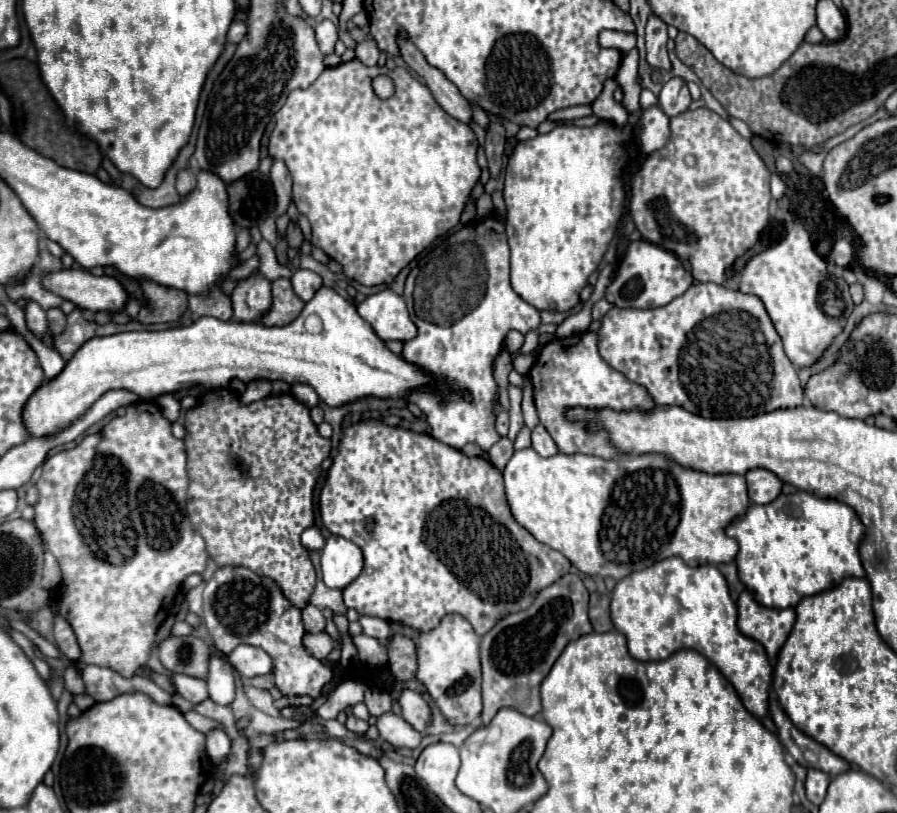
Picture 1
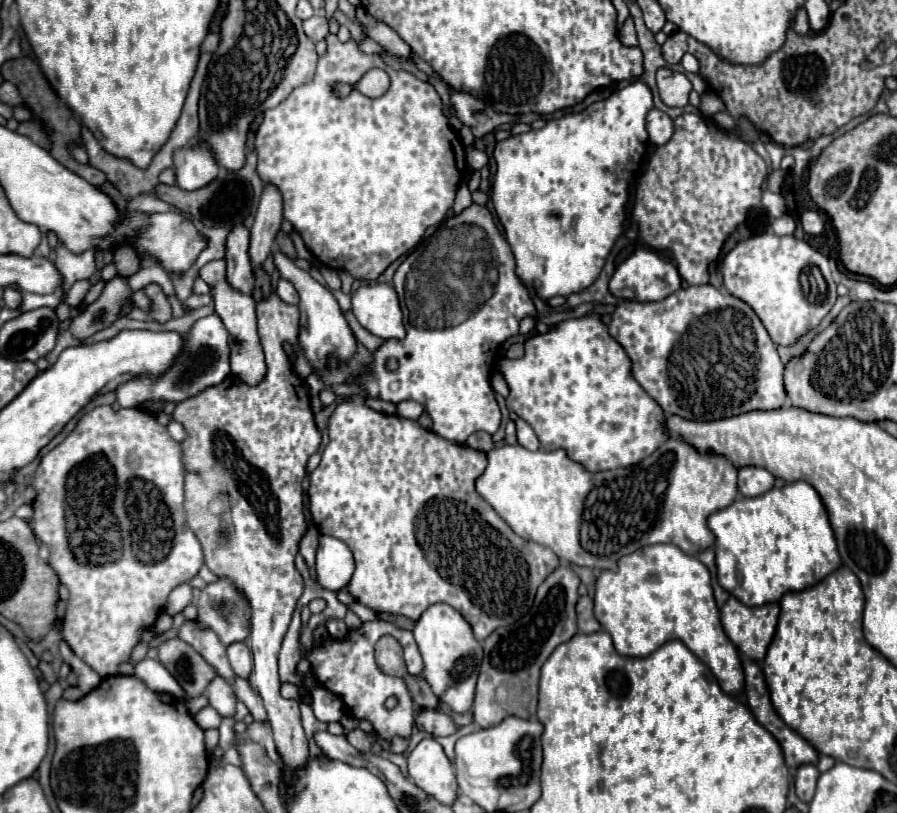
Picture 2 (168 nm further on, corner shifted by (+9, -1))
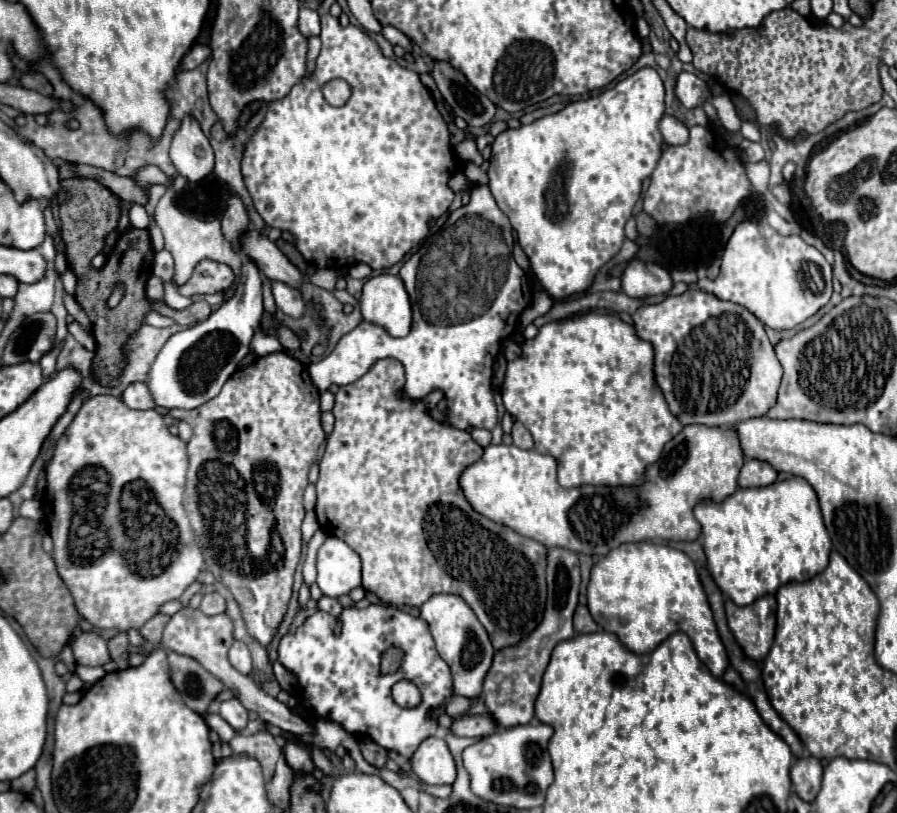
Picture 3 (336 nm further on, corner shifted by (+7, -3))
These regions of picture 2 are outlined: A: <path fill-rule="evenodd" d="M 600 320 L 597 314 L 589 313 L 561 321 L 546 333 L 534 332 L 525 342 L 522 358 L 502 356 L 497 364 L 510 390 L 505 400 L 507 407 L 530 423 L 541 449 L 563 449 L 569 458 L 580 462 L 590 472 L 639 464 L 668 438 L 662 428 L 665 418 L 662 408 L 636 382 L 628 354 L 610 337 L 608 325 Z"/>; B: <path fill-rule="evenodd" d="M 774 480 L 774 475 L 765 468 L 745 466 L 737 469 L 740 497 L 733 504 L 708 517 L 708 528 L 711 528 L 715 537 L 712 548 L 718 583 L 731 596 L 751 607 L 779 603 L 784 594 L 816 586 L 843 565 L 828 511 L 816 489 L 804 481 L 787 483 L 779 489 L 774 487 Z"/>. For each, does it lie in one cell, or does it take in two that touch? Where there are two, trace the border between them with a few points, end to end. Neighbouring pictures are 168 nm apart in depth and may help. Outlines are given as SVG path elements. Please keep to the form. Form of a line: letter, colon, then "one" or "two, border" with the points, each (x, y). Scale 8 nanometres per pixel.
A: one
B: two, border (773, 487), (760, 495), (740, 496)

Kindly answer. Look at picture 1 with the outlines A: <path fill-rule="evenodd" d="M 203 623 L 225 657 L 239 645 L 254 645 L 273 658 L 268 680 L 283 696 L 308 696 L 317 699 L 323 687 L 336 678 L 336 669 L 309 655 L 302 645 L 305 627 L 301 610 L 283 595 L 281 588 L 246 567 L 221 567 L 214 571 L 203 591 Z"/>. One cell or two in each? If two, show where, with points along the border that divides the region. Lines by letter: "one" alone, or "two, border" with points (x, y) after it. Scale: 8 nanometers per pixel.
A: one

